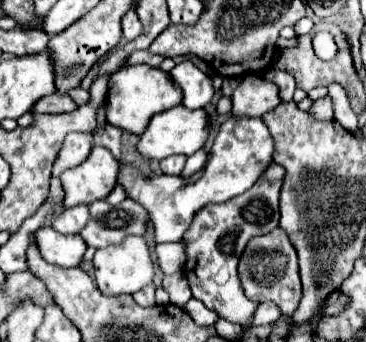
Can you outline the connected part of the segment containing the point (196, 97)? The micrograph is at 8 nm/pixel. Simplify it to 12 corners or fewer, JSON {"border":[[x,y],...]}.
{"border":[[192,62],[170,76],[182,88],[182,106],[196,110],[212,100],[210,76]]}

